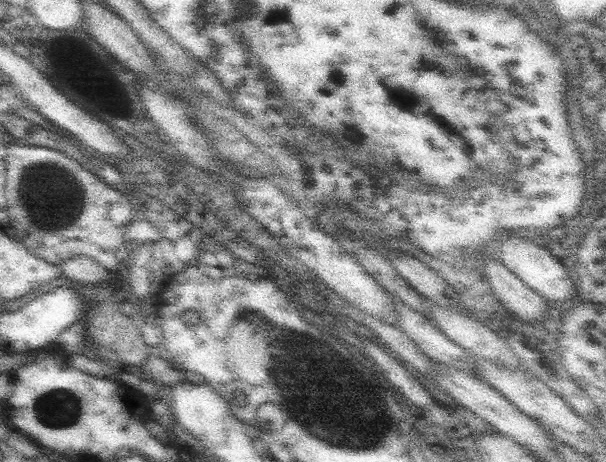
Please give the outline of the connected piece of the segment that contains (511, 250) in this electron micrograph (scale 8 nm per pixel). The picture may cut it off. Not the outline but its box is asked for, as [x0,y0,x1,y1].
[501,236,575,302]

